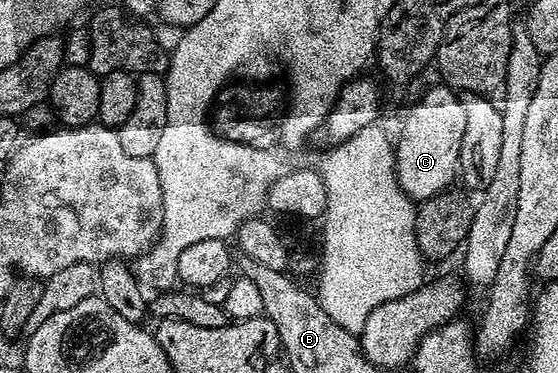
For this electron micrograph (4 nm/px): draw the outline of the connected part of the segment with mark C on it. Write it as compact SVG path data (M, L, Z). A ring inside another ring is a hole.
M437 84L406 114L402 135L396 138L394 146L394 171L398 183L415 203L434 198L441 190L449 190L455 185L460 174L460 152L464 140L464 104L461 97L445 84Z

